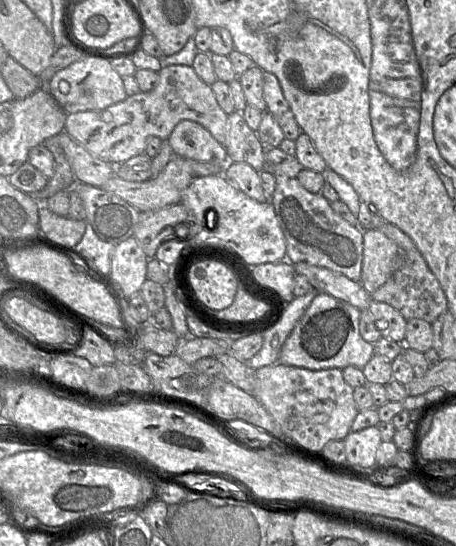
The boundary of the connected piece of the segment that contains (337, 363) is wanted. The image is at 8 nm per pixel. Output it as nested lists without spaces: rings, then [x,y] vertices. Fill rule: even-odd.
[[[317,292],[285,340],[278,363],[310,370],[342,370],[349,365],[363,369],[375,354],[375,348],[374,344],[364,340],[359,332],[360,314],[361,310],[357,307],[325,292]]]

